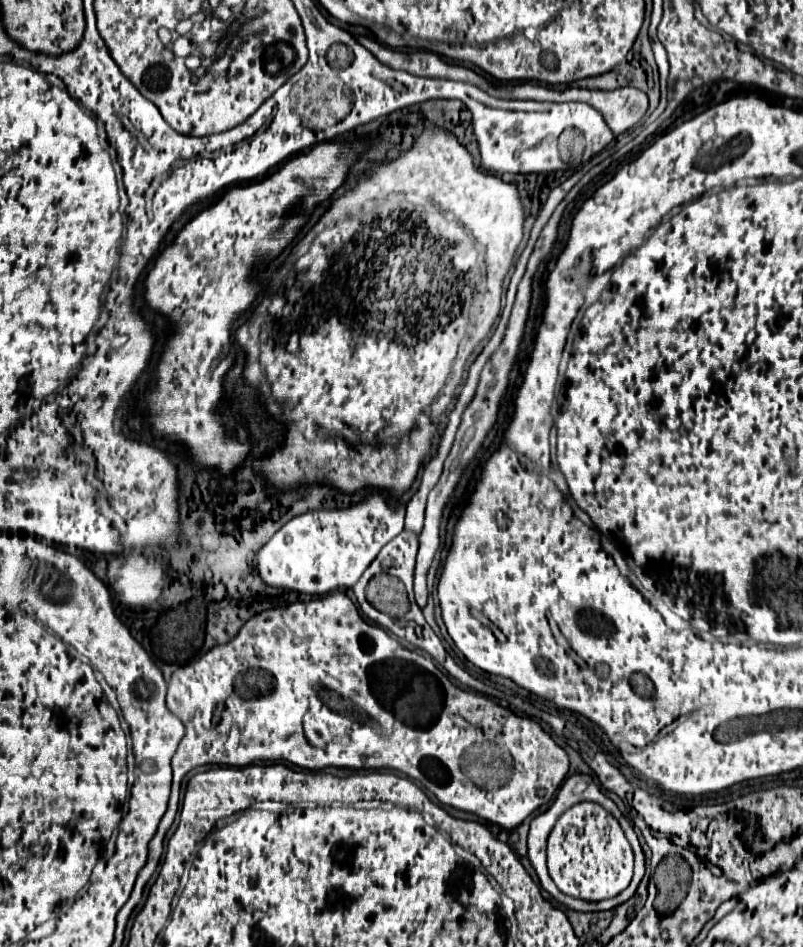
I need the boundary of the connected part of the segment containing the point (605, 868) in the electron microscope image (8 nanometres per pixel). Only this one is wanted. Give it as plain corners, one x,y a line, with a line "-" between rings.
578,803
570,807
554,825
548,845
548,873
556,887
570,897
584,901
602,901
622,893
632,879
634,853
618,821
596,803

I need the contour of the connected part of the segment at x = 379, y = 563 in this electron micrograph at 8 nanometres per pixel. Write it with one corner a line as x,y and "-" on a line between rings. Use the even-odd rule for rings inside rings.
402,531
398,539
392,539
374,559
376,571
380,569
388,575
396,575
404,587
408,589
408,595
412,599
412,575
414,575
414,563
418,553
418,539
410,531

